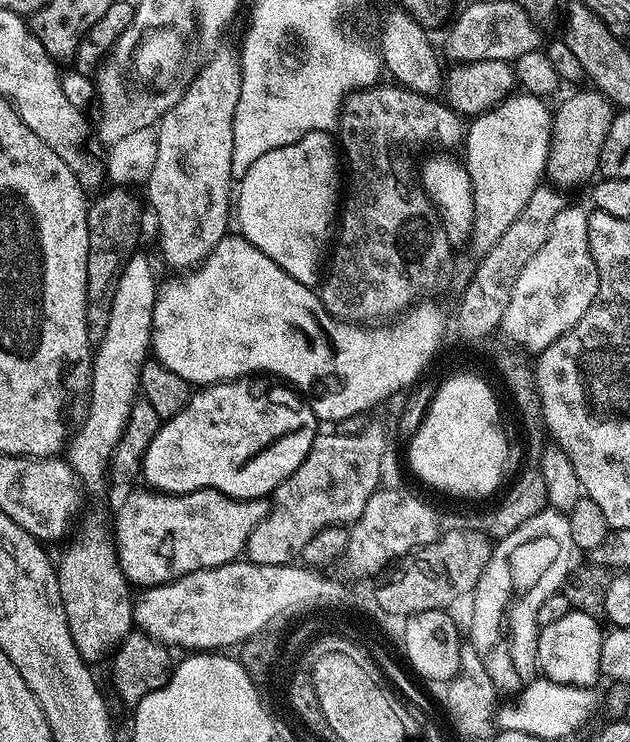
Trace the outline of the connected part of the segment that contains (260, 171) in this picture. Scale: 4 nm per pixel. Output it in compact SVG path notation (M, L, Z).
M307 132L290 146L262 154L238 180L234 216L240 219L239 235L298 282L319 285L326 264L324 251L329 251L342 204L340 170L342 174L337 141L326 132Z

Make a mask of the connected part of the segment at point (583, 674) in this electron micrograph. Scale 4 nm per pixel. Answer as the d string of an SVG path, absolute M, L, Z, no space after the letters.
M573 610L566 618L550 622L550 626L540 629L536 643L536 663L543 679L574 688L592 688L596 679L601 679L600 659L604 632L600 624L588 610Z

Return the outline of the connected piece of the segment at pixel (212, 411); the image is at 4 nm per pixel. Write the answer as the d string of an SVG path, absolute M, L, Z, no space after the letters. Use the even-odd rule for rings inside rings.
M253 374L239 380L210 384L193 391L188 405L174 414L174 418L161 423L158 434L154 434L154 442L150 442L144 455L142 480L148 483L145 485L149 489L158 492L213 488L235 500L268 498L278 485L294 474L294 470L298 470L298 466L302 466L302 458L306 458L310 446L314 446L318 434L316 427L318 421L312 413L311 403L287 383L273 382L263 375Z

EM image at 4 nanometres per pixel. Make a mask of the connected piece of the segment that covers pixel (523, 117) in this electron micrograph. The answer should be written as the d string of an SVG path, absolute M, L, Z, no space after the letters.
M513 94L498 107L483 112L467 125L462 149L472 183L470 207L474 219L470 239L476 254L492 249L494 242L502 238L506 226L510 226L518 214L522 214L522 206L526 206L530 194L541 187L546 174L548 143L552 140L553 118L550 108L548 112L544 104L547 103L538 96Z

